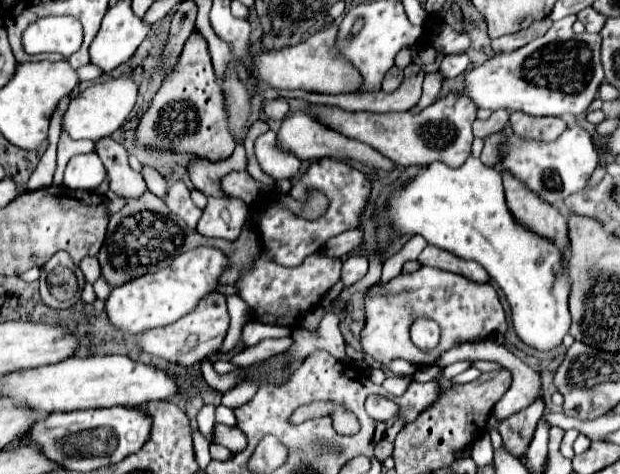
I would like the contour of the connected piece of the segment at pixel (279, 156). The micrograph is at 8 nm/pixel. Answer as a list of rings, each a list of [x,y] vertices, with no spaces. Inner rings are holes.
[[[267,131],[255,141],[255,155],[261,169],[275,181],[293,177],[301,167],[301,161],[297,157],[285,153],[283,149],[277,149],[275,131]]]

